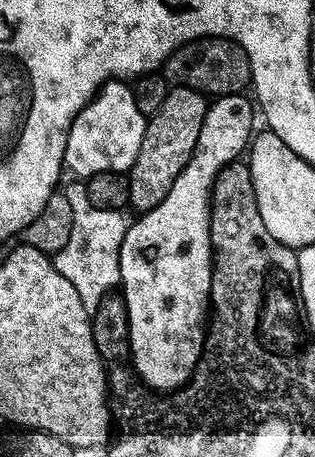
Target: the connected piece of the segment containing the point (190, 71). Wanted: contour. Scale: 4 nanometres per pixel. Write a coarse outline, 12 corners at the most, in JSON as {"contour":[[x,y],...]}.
{"contour":[[226,38],[185,42],[162,70],[216,98],[241,95],[252,62]]}

